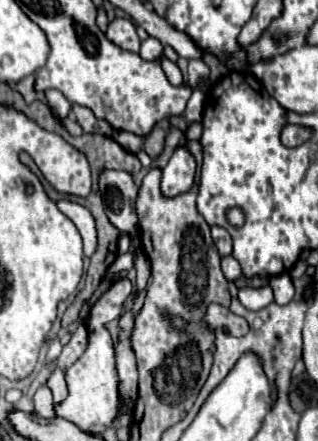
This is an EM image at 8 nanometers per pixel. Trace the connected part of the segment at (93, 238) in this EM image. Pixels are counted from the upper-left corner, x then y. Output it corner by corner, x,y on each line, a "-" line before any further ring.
59,201
57,207
61,209
61,213
65,213
77,225
77,229
83,237
83,253
87,257
91,257
97,249
97,229
95,229
93,215
85,207
71,203
71,201

